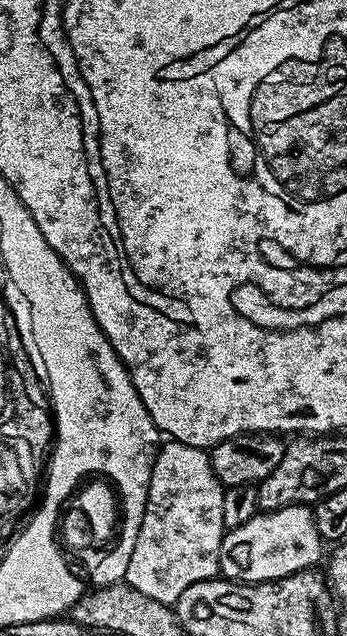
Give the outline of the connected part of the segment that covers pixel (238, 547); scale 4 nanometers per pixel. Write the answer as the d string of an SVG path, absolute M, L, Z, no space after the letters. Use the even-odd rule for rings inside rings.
M306 504L303 506L284 506L278 510L258 512L247 524L239 524L239 528L229 530L221 541L221 569L220 577L231 582L270 582L279 580L283 576L291 576L300 570L312 570L321 558L323 540L317 531L314 507Z

